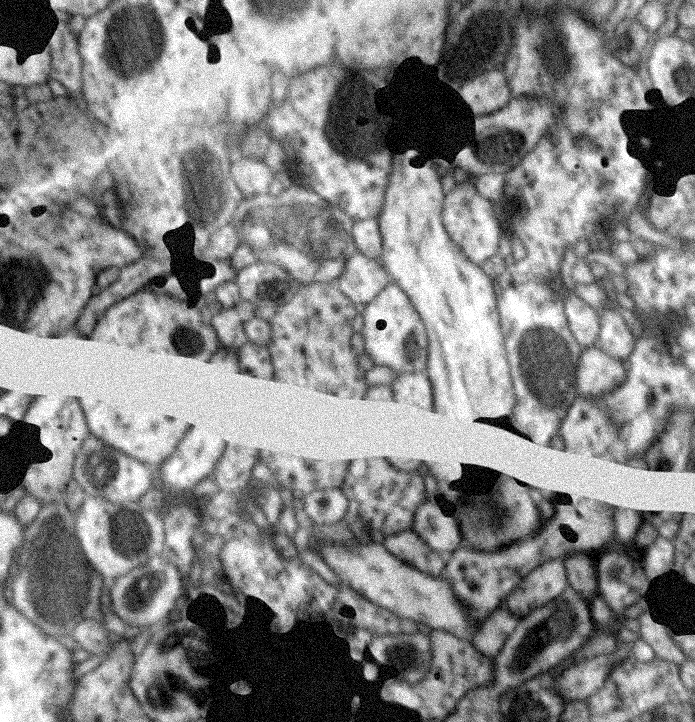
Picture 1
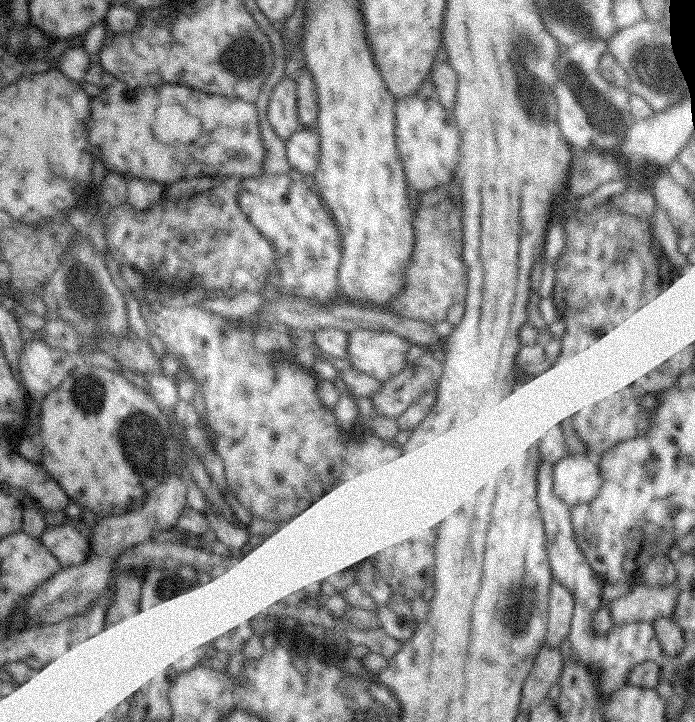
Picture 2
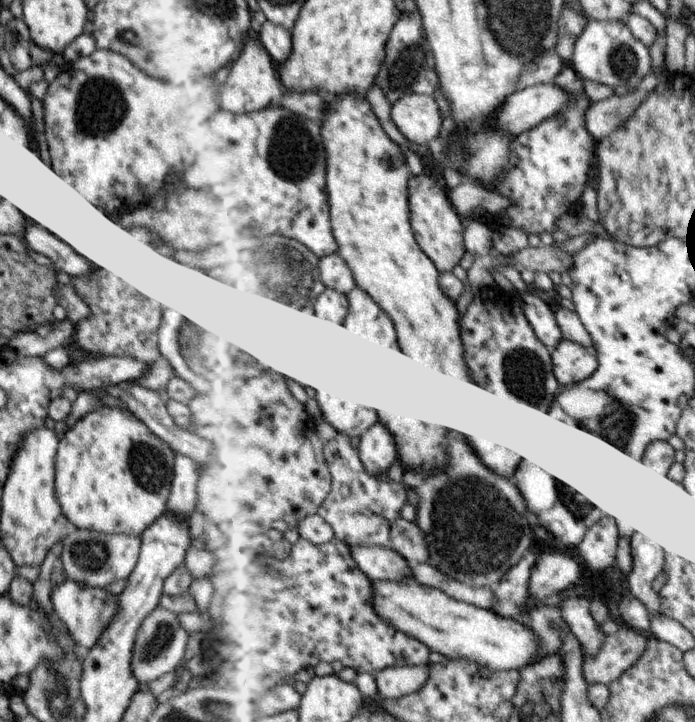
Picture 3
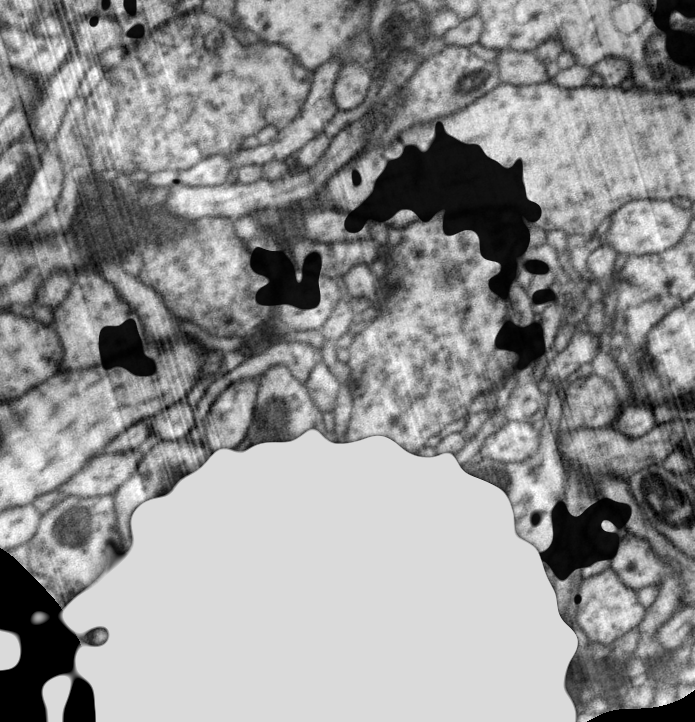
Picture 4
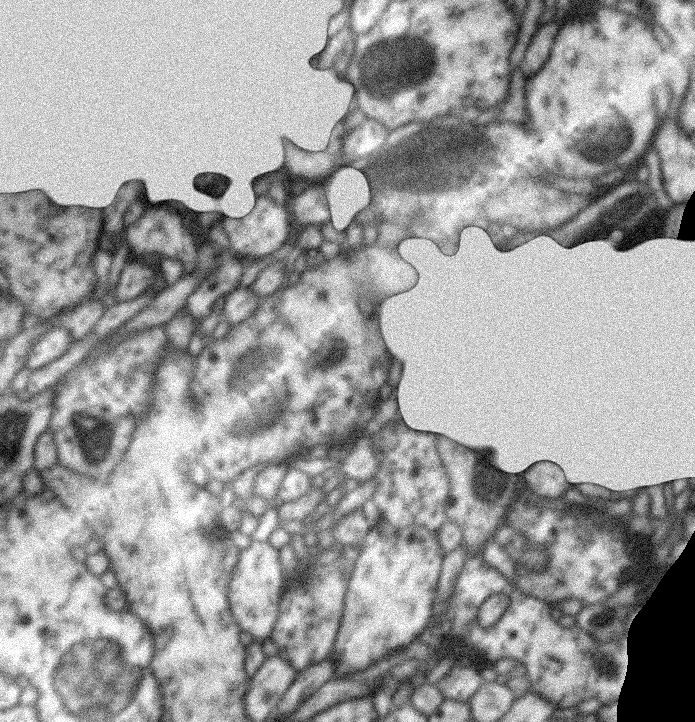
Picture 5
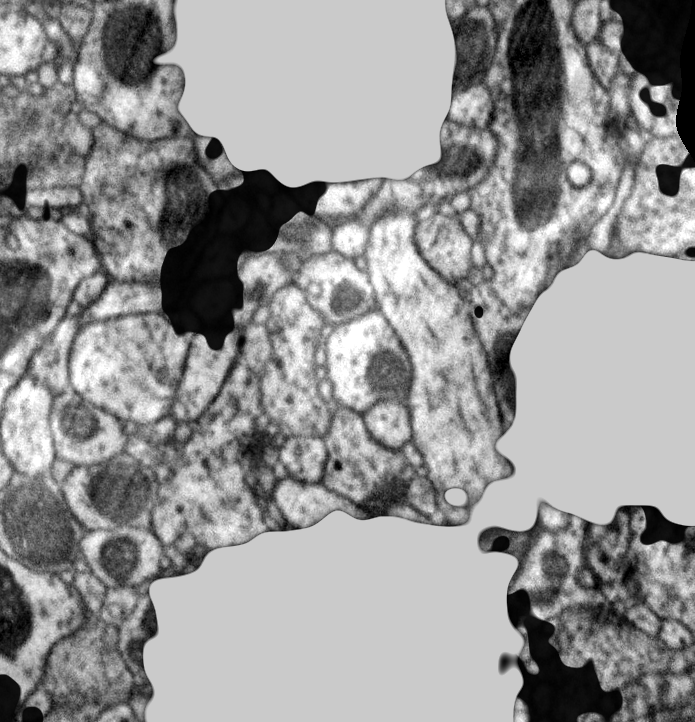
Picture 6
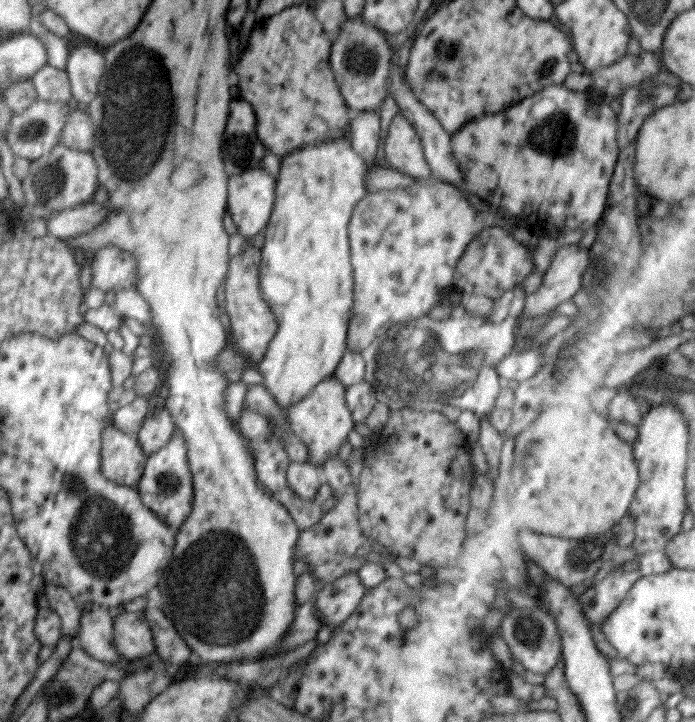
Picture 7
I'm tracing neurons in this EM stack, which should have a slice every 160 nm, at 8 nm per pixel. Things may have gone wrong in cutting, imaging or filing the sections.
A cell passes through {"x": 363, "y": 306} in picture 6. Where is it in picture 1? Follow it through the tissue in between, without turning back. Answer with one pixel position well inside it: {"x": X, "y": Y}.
{"x": 362, "y": 279}

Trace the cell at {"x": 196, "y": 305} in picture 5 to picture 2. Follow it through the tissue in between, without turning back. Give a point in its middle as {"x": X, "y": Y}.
{"x": 406, "y": 389}

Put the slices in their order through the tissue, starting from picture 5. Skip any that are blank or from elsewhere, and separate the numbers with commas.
5, 4, 2, 7, 3, 1, 6

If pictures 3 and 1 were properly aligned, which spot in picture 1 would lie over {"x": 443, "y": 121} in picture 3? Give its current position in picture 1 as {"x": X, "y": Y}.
{"x": 497, "y": 101}

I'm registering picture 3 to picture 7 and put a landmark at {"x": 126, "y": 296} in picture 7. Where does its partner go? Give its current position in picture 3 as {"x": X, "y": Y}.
{"x": 541, "y": 188}

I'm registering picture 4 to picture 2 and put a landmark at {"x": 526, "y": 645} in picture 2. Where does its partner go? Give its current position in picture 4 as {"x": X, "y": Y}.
{"x": 515, "y": 92}

